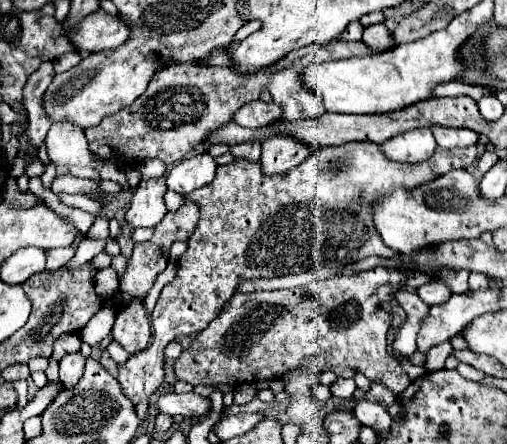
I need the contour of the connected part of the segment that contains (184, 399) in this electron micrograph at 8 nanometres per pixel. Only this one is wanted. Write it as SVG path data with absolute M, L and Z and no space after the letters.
M163 394L157 398L157 402L153 404L157 408L157 412L163 412L163 414L169 414L169 416L175 416L175 414L181 414L181 416L201 416L209 410L211 406L211 400L209 398L203 398L203 396L197 396L197 394Z

